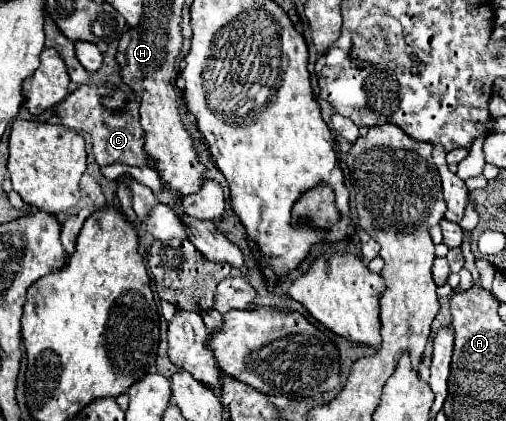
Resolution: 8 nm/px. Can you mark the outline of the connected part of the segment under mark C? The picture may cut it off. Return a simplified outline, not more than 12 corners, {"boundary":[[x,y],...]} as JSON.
{"boundary":[[73,88],[55,108],[61,124],[91,136],[99,166],[147,166],[139,98],[105,114],[97,90]]}

